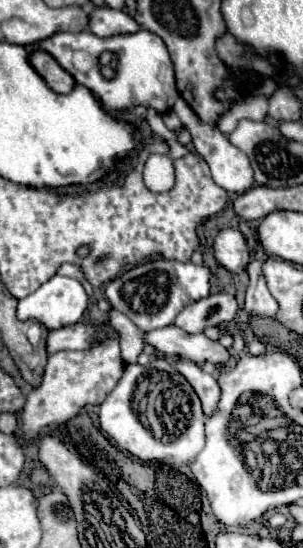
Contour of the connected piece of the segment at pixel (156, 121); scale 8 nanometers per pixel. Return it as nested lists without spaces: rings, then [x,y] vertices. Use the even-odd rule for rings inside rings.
[[[147,108],[146,121],[148,125],[150,125],[153,133],[161,136],[167,142],[167,144],[169,144],[169,147],[171,149],[171,146],[173,146],[173,142],[177,142],[177,139],[175,133],[167,129],[167,127],[165,126],[162,115],[157,113],[152,108]]]

